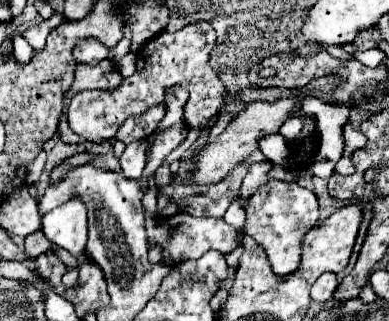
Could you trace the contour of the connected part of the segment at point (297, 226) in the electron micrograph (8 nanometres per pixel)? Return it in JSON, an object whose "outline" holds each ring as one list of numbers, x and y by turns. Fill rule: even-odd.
{"outline":[[269,179,263,187,255,189,245,205,245,225,241,233,251,235,267,253,271,269,277,277,285,279,295,273,301,263,301,243,311,227,315,227,319,217,319,205,313,191,299,187,297,183,287,183,279,179]]}

